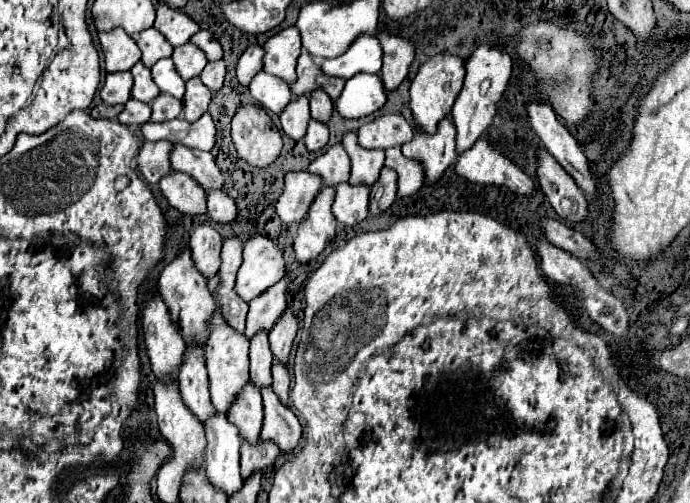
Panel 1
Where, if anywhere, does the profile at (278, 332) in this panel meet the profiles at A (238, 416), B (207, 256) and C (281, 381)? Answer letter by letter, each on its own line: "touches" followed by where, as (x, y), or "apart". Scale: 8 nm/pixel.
A: apart
B: apart
C: touches (280, 361)

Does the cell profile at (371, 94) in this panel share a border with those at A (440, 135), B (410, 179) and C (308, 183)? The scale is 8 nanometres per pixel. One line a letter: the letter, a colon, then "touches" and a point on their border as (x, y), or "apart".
A: apart
B: apart
C: apart

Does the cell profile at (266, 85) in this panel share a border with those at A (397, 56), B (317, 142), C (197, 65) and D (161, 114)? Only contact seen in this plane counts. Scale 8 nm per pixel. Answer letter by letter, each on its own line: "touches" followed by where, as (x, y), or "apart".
A: apart
B: apart
C: apart
D: apart

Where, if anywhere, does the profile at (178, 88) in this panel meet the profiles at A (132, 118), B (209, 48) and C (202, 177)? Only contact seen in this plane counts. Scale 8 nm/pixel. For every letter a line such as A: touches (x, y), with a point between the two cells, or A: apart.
A: apart
B: apart
C: apart

